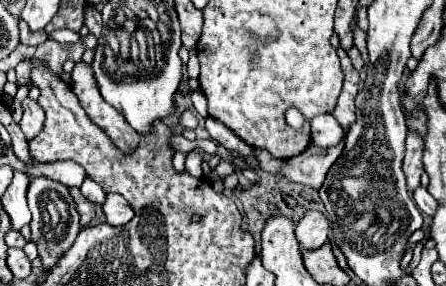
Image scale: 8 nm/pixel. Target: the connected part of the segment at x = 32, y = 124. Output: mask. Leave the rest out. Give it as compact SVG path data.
M23 99L23 119L21 119L21 131L25 133L25 139L31 141L35 139L41 129L43 129L43 121L45 121L45 115L43 115L43 109L39 107L37 101L33 99Z

